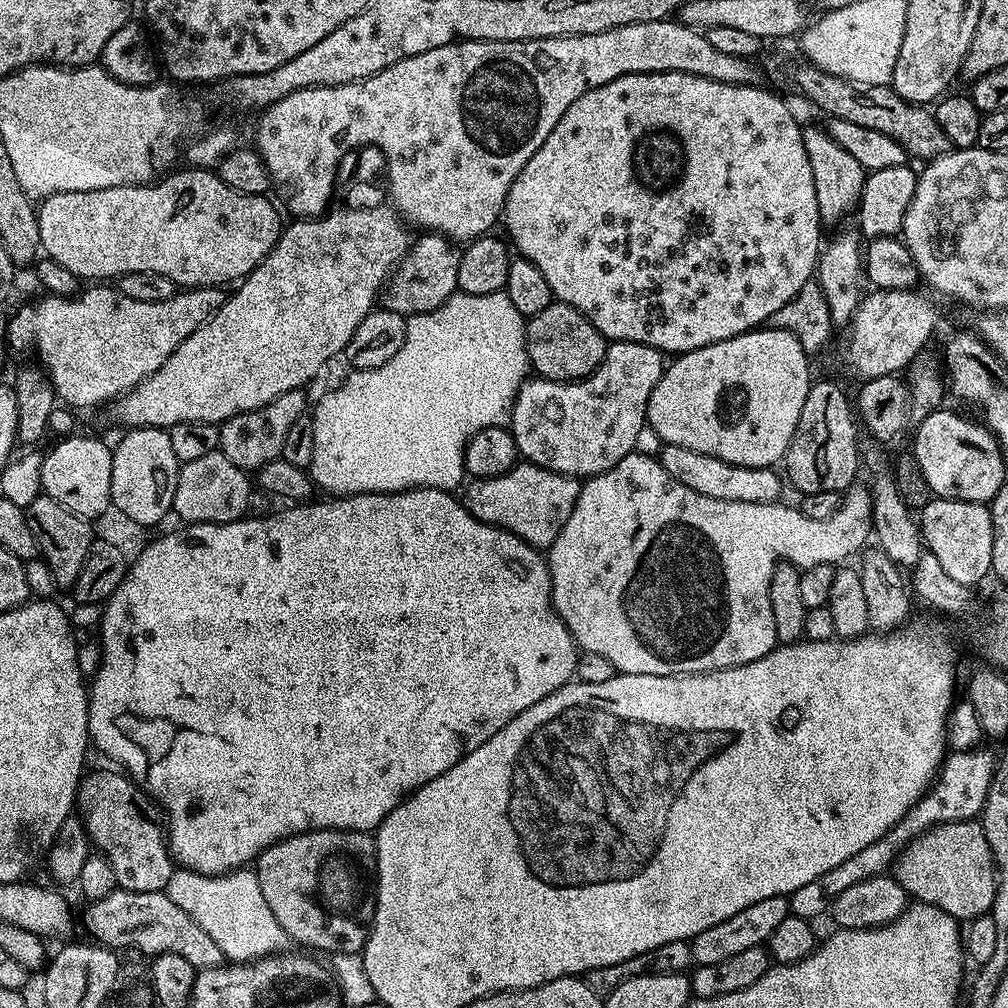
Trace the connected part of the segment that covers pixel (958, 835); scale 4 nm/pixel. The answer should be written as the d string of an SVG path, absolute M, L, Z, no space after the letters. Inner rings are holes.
M979 819L949 820L946 824L935 824L933 828L928 828L900 850L890 872L909 897L943 908L961 921L971 922L977 916L987 916L992 911L992 903L996 898L998 869L996 859L992 856L992 847L984 833L983 823Z

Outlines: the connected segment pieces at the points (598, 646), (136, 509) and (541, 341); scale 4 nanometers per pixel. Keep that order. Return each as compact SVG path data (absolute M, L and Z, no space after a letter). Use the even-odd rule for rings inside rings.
M634 450L630 454L626 454L619 462L612 468L608 468L605 472L600 472L597 476L587 477L580 485L580 493L578 498L574 502L574 510L570 510L570 518L566 518L566 522L562 526L562 530L558 534L558 538L554 538L551 548L547 549L546 559L548 561L548 571L552 573L552 604L556 607L556 612L559 613L561 618L564 619L564 624L567 625L569 632L572 633L573 639L581 649L584 649L587 653L594 652L601 655L602 658L606 658L612 663L617 673L621 672L634 672L638 674L658 674L659 676L665 675L667 664L692 664L688 666L694 666L695 671L698 672L710 672L718 668L728 668L734 664L745 664L751 660L757 660L766 655L767 652L771 652L773 648L777 647L778 641L776 638L776 618L775 610L772 609L772 575L774 575L776 566L779 560L791 558L791 561L798 565L801 569L809 568L812 565L818 564L836 564L837 562L844 562L851 552L858 551L866 542L869 534L871 537L873 531L873 495L871 491L866 487L856 488L851 487L842 498L842 507L840 516L819 518L813 516L810 518L809 513L802 511L799 507L792 508L790 506L782 506L783 503L773 502L770 504L763 504L758 501L742 501L737 499L724 499L721 496L713 496L708 492L701 490L699 487L693 486L691 483L685 482L681 477L673 474L659 459L655 460L652 456L647 456L646 453L640 452L641 450Z
M129 427L123 434L125 436L112 448L111 507L117 508L126 519L148 528L173 511L181 468L174 454L174 436L171 431L152 427Z
M553 302L527 321L527 344L535 371L549 380L583 380L595 372L608 353L609 341L602 329L573 303Z

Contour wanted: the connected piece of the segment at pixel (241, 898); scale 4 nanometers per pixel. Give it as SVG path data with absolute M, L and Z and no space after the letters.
M176 870L168 880L166 895L170 898L170 902L174 902L174 906L183 910L191 920L198 922L198 926L202 926L202 930L206 930L206 934L210 934L210 938L214 938L221 953L229 961L258 960L262 956L276 954L289 947L288 936L282 930L282 926L278 926L270 906L266 906L266 898L262 898L262 890L256 881L255 871L237 870L226 872L222 876L203 876L197 872Z

